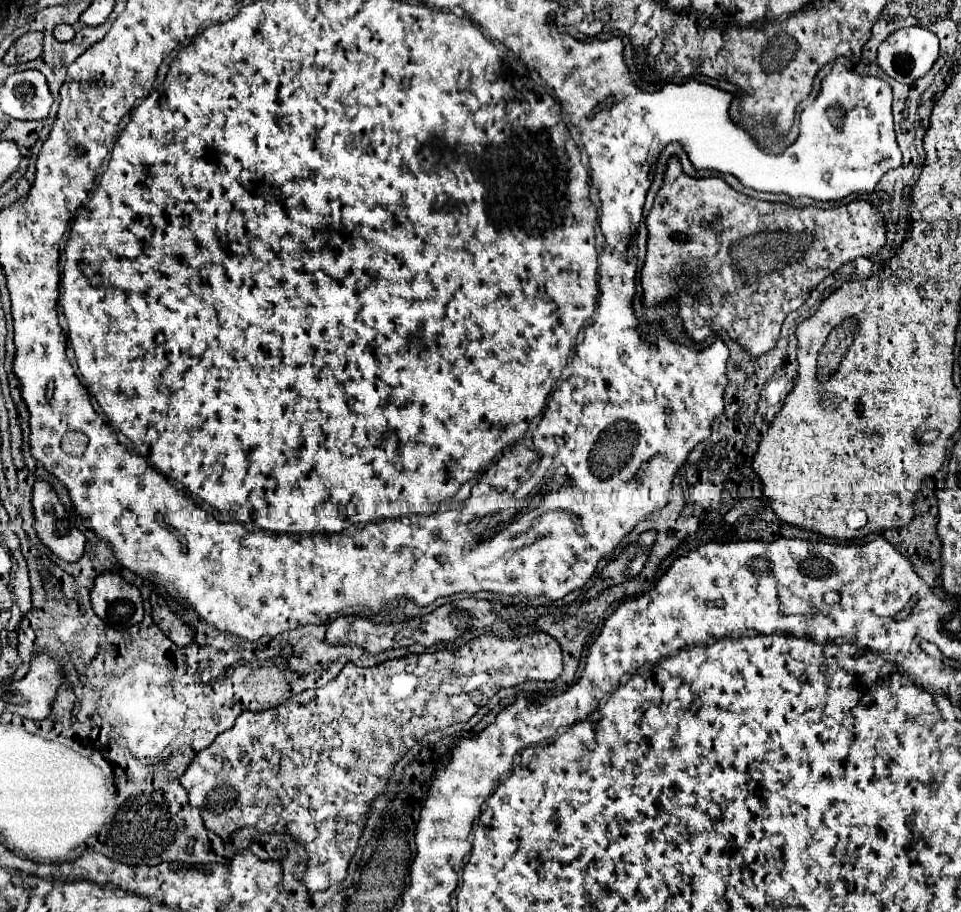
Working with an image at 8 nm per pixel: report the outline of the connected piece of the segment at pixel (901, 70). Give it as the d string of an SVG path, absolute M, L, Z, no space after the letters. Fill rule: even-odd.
M903 27L891 33L877 51L877 65L887 73L891 79L899 83L913 83L923 77L939 57L939 39L935 33L923 27Z

